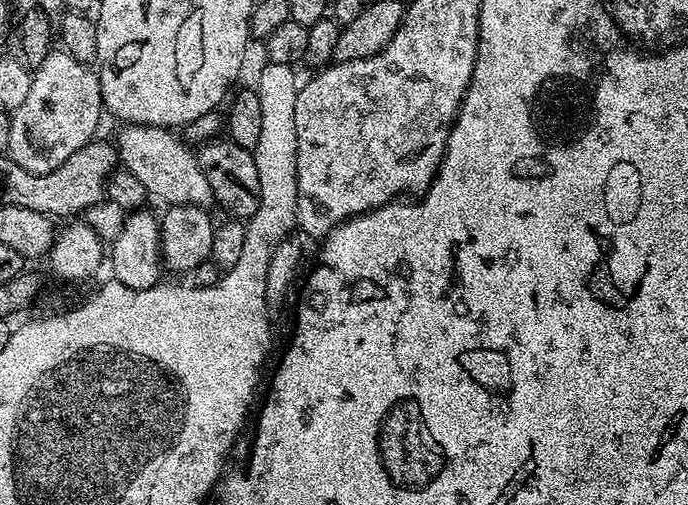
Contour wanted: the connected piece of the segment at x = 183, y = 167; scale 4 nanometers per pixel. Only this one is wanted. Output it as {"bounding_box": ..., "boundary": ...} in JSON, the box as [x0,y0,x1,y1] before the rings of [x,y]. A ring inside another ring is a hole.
{"bounding_box":[114,124,213,209],"boundary":[[[124,124],[121,129],[114,137],[119,163],[123,171],[134,174],[146,186],[153,201],[161,200],[164,206],[192,204],[205,209],[213,203],[210,182],[206,182],[206,174],[196,161],[196,152],[175,131],[135,124]]]}

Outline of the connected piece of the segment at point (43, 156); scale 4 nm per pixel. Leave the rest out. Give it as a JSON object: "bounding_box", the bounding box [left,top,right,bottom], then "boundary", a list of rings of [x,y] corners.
{"bounding_box":[7,50,104,174],"boundary":[[[63,50],[49,52],[44,61],[32,72],[30,92],[26,102],[10,112],[10,142],[7,156],[22,170],[30,174],[50,174],[50,170],[58,170],[74,150],[82,150],[97,135],[96,127],[100,124],[100,112],[104,108],[104,99],[100,97],[100,78],[95,67],[78,62]]]}

